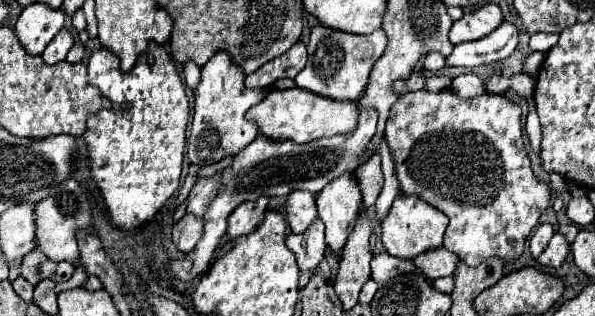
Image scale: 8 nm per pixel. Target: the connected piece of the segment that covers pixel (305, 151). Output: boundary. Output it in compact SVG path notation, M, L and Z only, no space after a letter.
M357 107L357 109L359 109L359 123L355 131L325 137L325 139L315 139L315 141L309 141L307 145L297 145L293 141L271 141L259 135L247 149L235 155L233 163L221 171L221 189L219 189L219 195L211 201L207 215L203 215L203 223L205 223L203 235L195 245L195 251L189 251L183 259L171 259L165 265L167 271L173 273L173 277L179 281L193 281L197 275L205 273L209 269L215 249L219 247L227 231L227 217L243 201L257 199L265 193L269 197L289 195L291 191L297 191L297 189L319 193L331 179L337 179L347 171L355 171L361 165L359 155L367 151L367 143L371 143L371 139L377 133L377 117L379 117L375 115L375 109L365 109L365 107Z

